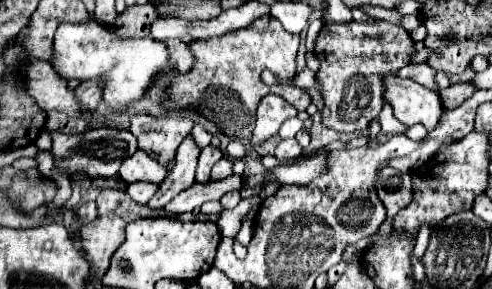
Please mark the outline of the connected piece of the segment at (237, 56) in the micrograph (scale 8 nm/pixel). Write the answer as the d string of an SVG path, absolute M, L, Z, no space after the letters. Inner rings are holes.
M262 16L248 28L240 28L218 38L192 42L190 50L196 56L196 62L188 74L180 74L172 82L170 92L176 100L170 108L192 104L206 118L214 120L220 132L230 138L250 140L256 122L256 106L266 94L280 94L300 112L312 104L312 98L304 88L294 88L290 84L296 76L298 44L298 34L286 32L284 26L272 16ZM264 70L270 70L278 78L278 84L264 84L260 78Z

